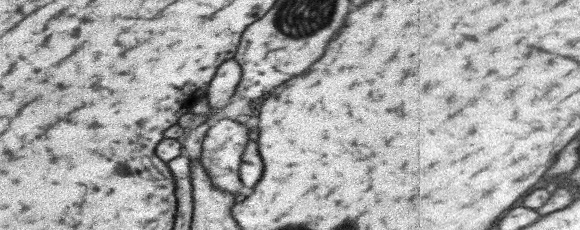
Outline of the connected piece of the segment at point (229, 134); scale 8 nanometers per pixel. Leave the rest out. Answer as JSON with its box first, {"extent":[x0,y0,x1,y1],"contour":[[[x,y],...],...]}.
{"extent":[198,118,249,195],"contour":[[[217,118],[210,122],[210,127],[201,143],[198,161],[215,188],[238,195],[239,190],[243,187],[238,177],[238,166],[240,165],[240,154],[249,140],[248,134],[247,126],[241,125],[235,120]]]}

